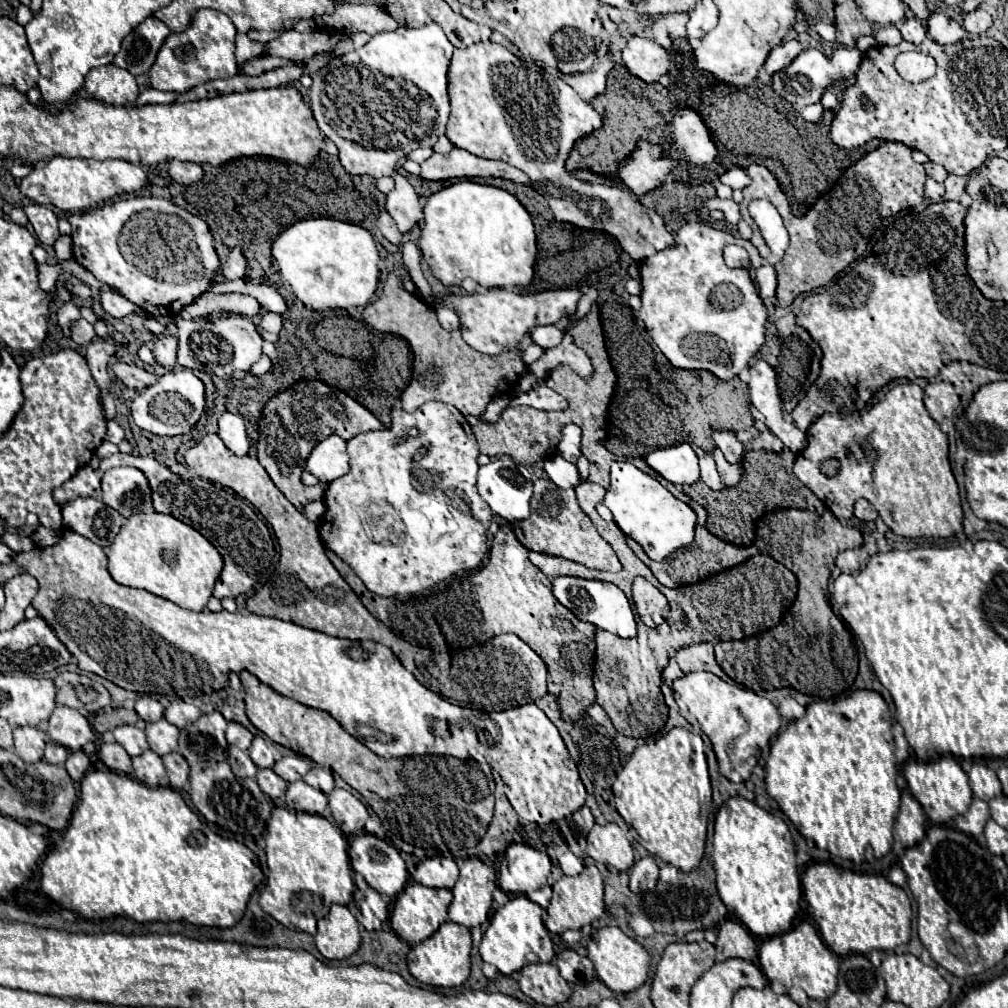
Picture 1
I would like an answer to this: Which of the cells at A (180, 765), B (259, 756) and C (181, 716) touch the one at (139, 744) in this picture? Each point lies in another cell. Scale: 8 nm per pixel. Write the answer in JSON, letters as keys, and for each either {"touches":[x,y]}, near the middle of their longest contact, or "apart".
{"A":"apart","B":"apart","C":"apart"}

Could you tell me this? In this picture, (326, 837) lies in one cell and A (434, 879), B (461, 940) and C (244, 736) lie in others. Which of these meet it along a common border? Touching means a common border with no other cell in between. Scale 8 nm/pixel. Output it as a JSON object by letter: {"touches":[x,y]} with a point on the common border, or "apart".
{"A":"apart","B":"apart","C":"apart"}

